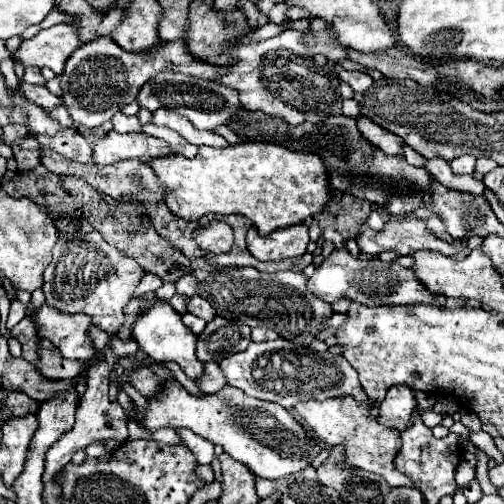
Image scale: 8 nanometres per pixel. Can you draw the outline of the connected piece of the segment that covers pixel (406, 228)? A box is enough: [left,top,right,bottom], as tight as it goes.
[356,215,466,255]

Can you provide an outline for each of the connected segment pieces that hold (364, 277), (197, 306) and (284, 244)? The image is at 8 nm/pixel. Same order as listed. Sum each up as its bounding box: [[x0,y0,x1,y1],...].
[[306,249,438,307],[188,295,216,321],[248,225,310,261]]

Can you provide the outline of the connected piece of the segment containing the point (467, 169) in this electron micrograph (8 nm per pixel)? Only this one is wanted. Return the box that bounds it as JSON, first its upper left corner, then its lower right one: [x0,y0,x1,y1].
[450,155,476,175]

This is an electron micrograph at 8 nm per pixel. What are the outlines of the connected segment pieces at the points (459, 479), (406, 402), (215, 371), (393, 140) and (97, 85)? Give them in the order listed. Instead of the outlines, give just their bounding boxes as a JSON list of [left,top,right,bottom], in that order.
[[456,453,476,487],[378,385,418,431],[194,363,226,393],[358,117,404,157],[60,37,222,127]]

